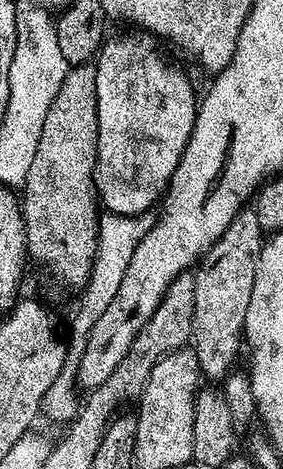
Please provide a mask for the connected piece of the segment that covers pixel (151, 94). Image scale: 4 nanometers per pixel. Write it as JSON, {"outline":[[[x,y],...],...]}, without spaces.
{"outline":[[[132,30],[129,36],[116,36],[105,39],[95,61],[96,85],[98,86],[98,150],[96,151],[96,190],[103,207],[108,212],[118,215],[141,215],[153,207],[152,203],[159,201],[163,197],[168,181],[172,179],[174,170],[186,150],[186,142],[192,133],[192,127],[196,121],[196,109],[198,107],[198,94],[192,90],[187,78],[156,49],[158,45],[157,37],[143,31]]]}

